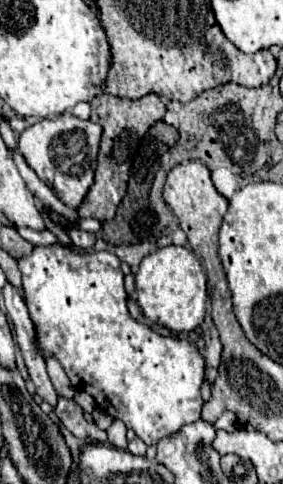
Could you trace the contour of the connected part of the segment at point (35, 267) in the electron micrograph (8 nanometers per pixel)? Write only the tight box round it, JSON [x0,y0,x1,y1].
[18,242,206,446]

